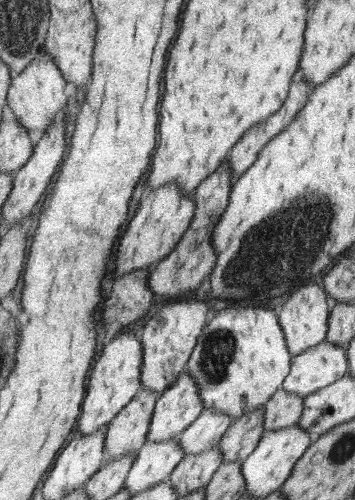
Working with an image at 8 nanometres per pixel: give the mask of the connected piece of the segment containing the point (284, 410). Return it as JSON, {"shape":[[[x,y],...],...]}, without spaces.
{"shape":[[[281,388],[265,405],[265,429],[286,429],[297,425],[305,411],[305,398]]]}

